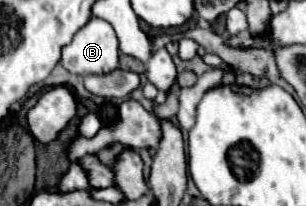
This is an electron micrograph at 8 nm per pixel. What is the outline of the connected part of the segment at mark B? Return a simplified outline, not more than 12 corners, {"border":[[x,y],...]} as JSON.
{"border":[[91,18],[63,48],[79,76],[119,68],[113,26]]}

